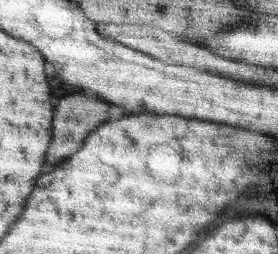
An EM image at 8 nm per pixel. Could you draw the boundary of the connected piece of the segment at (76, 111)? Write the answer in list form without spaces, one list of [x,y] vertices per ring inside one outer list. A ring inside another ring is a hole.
[[[71,95],[71,97],[63,97],[59,101],[59,107],[53,117],[53,139],[51,139],[51,145],[47,151],[47,161],[43,165],[43,173],[51,173],[51,165],[55,169],[57,165],[61,165],[67,159],[67,155],[77,153],[77,149],[81,149],[81,145],[84,144],[83,137],[89,136],[93,130],[97,129],[103,123],[101,119],[109,119],[107,103],[107,101],[103,103],[103,99],[99,101],[95,97],[85,97],[85,95]]]

